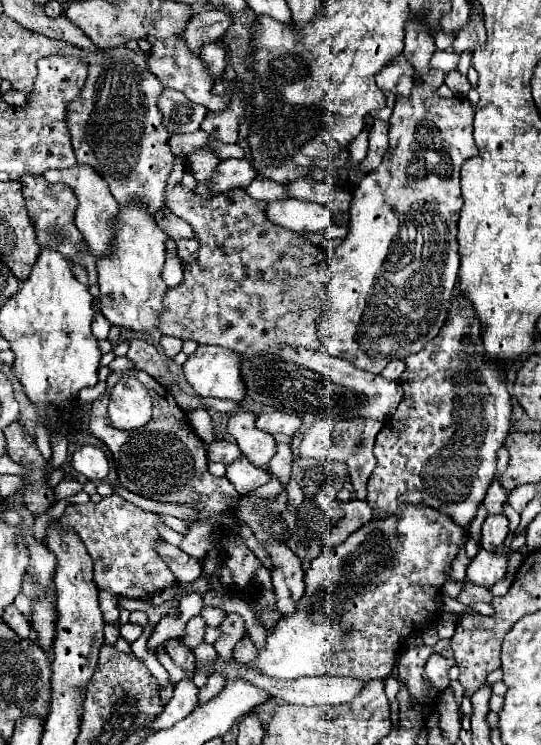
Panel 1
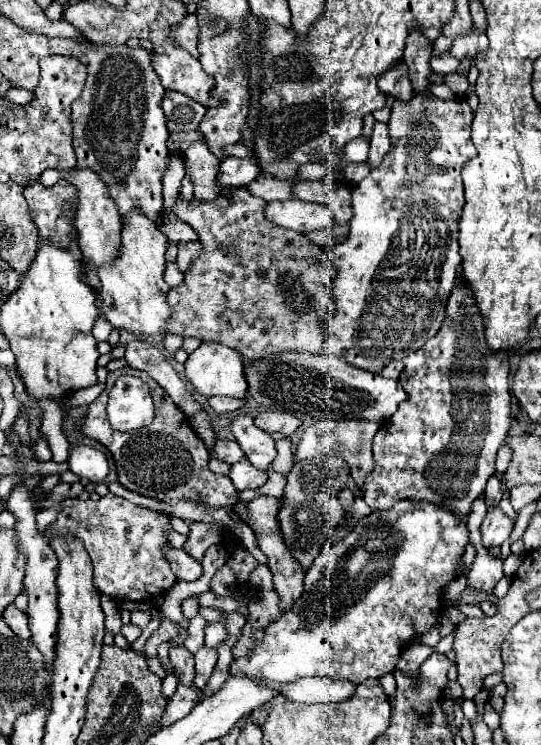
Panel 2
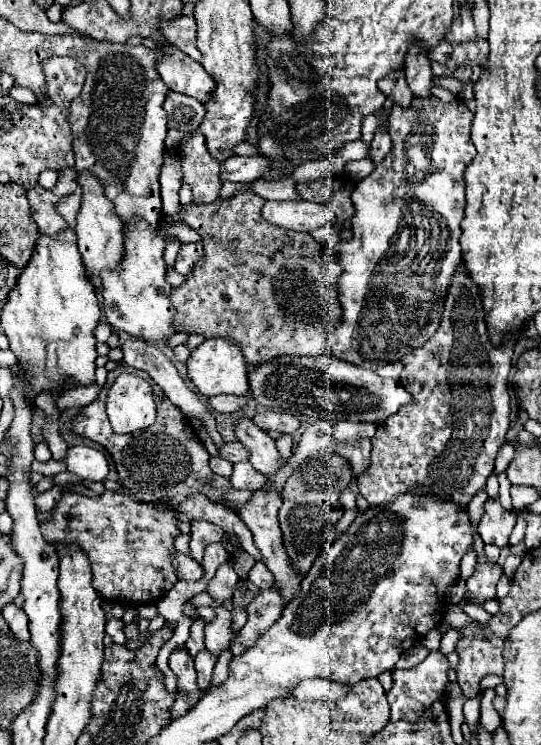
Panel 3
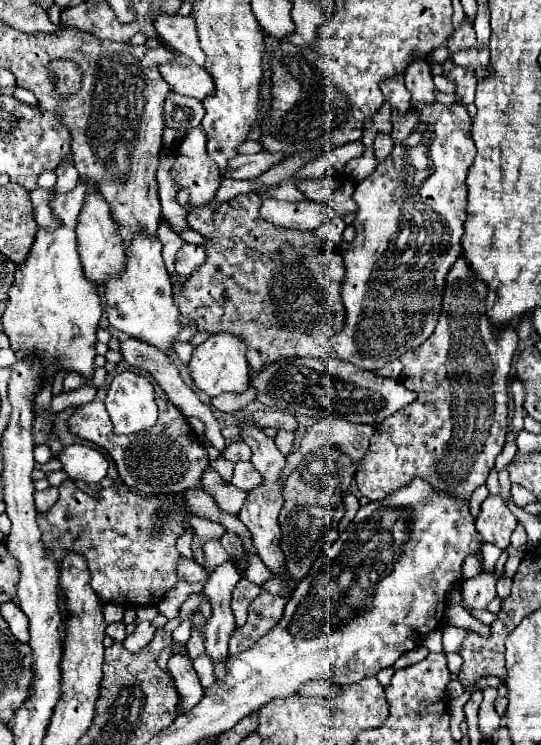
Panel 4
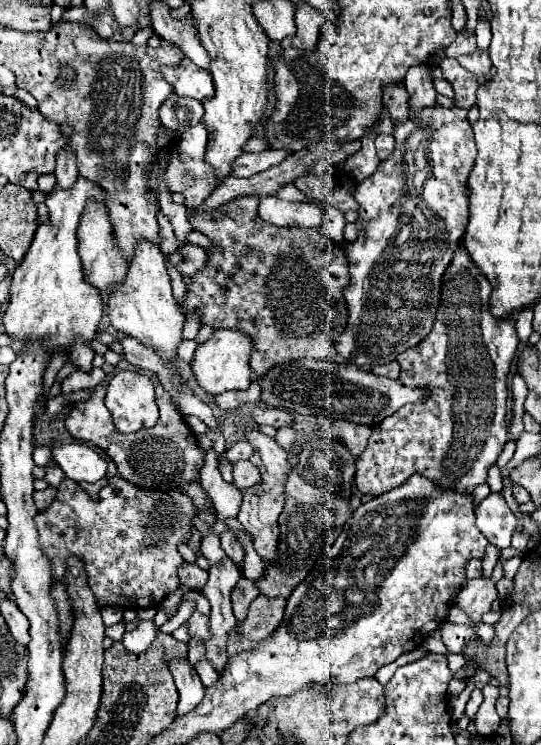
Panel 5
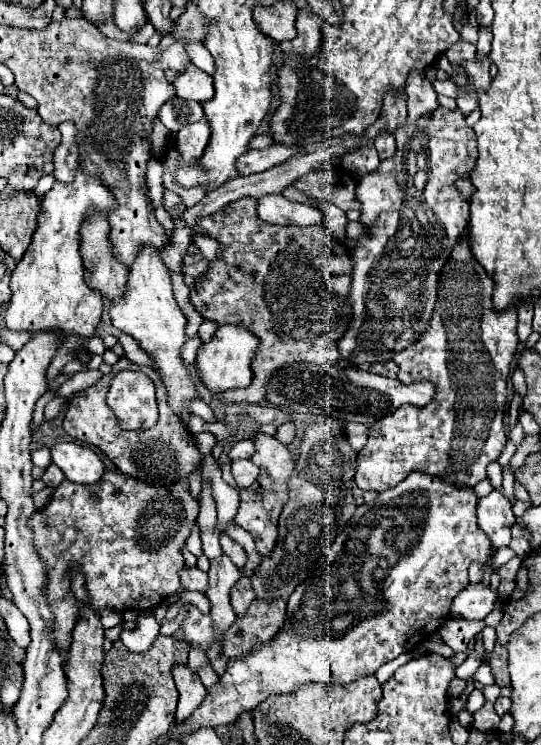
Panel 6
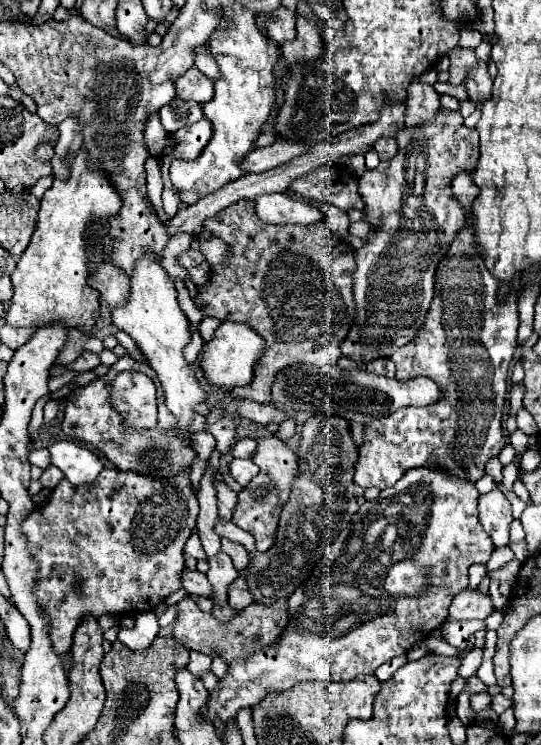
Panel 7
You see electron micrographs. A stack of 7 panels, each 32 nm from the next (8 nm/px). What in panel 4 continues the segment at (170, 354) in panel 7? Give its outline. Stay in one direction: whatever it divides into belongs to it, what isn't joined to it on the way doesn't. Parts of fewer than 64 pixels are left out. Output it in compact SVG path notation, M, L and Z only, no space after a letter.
M142 230L132 236L126 252L126 270L118 278L106 278L104 300L110 326L160 350L174 348L174 338L180 332L178 308L172 302L172 284L162 260L162 242L158 236L150 238Z

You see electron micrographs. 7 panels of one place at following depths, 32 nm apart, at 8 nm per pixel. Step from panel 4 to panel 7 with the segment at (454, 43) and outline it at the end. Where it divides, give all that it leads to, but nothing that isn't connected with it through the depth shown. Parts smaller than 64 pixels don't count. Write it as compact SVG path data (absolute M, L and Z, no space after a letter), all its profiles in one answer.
M456 46L448 52L448 58L450 58L450 82L456 86L464 84L464 80L468 76L468 68L476 66L476 62L478 62L474 48Z

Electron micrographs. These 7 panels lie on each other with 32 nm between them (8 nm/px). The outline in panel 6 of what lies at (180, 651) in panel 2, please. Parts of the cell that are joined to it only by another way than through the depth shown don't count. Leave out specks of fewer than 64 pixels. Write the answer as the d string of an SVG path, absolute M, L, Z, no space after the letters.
M176 664L172 668L172 676L180 692L178 710L176 710L176 722L180 724L182 720L188 718L188 714L192 714L202 704L206 696L206 688L200 682L200 676L194 670L190 670L188 664Z

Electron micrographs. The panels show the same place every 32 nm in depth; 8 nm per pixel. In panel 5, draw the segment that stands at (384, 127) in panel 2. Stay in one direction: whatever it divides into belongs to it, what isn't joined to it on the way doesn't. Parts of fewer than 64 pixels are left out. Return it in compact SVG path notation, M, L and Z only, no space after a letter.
M390 134L376 136L376 154L380 160L386 160L394 152L394 138Z

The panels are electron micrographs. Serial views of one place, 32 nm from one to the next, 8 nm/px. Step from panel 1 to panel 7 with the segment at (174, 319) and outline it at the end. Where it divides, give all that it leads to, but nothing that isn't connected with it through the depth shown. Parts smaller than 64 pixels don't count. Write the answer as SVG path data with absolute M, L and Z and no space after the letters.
M238 200L236 204L228 206L226 210L220 210L216 216L204 220L204 228L208 232L212 232L212 236L220 238L226 242L228 246L228 254L224 258L222 264L216 264L210 268L210 280L198 290L196 298L194 298L194 304L196 308L204 314L204 316L210 316L210 318L218 318L220 322L244 322L248 324L254 332L258 332L262 338L264 338L264 350L258 358L258 362L254 364L254 380L250 386L246 388L234 388L228 396L230 398L236 398L236 400L252 400L252 402L270 402L270 386L274 382L274 374L286 366L292 366L294 362L304 362L304 364L314 364L314 366L328 366L328 364L336 364L338 358L342 356L338 346L342 342L342 338L346 338L346 330L350 330L352 322L354 322L354 300L352 300L352 274L354 274L354 268L356 268L356 260L354 260L354 250L350 246L346 246L344 242L336 240L328 228L326 228L326 222L316 222L314 226L272 226L272 224L264 224L256 212L254 212L254 200Z

